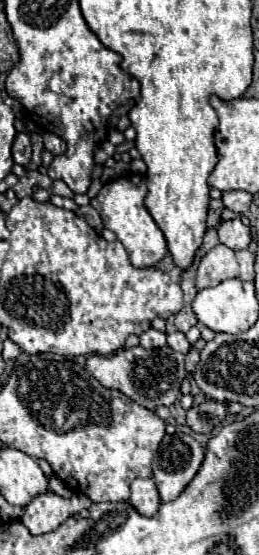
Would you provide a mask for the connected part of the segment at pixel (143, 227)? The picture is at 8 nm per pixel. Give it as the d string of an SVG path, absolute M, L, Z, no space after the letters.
M129 173L125 177L119 177L115 181L105 183L103 189L97 193L97 197L91 199L91 205L101 215L105 227L111 229L117 235L117 239L127 249L127 253L131 257L131 263L135 267L139 267L139 269L157 265L167 253L165 237L163 237L161 229L157 227L157 223L153 221L151 213L147 211L145 197L147 197L147 181L145 181L145 177L137 175L137 173Z

